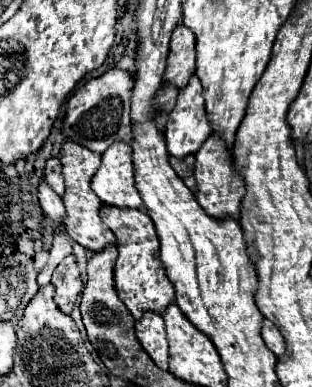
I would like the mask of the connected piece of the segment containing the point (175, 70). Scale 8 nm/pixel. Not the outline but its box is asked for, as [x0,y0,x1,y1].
[164,24,196,89]

